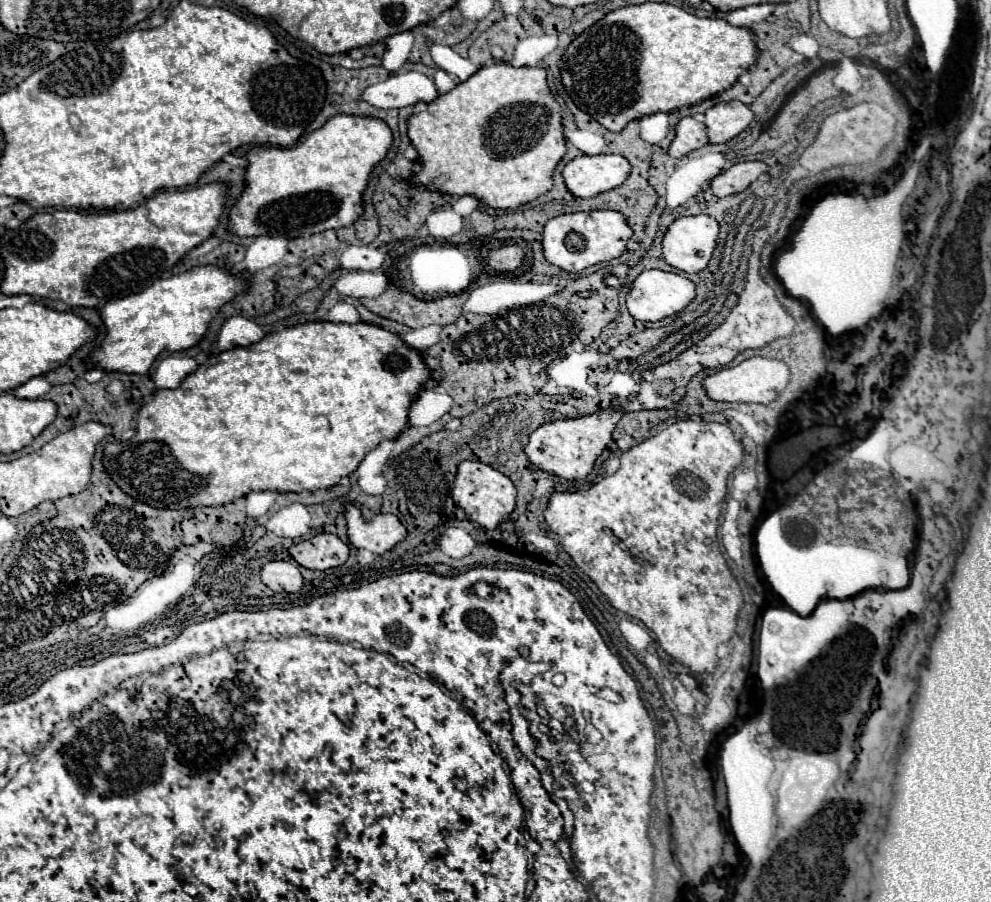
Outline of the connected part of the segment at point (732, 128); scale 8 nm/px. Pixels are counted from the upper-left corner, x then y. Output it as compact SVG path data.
M739 100L719 102L705 112L705 124L709 128L709 142L721 144L741 134L753 120L753 112Z

